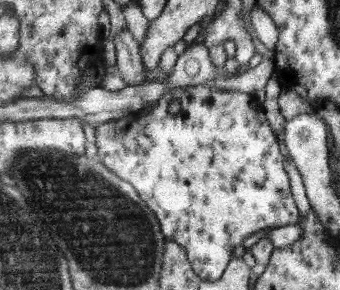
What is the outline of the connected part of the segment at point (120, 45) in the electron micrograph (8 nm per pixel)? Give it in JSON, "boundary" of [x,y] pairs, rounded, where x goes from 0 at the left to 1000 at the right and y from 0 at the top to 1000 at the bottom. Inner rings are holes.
{"boundary":[[[368,93],[332,128],[344,169],[350,255],[376,283],[376,297],[424,293],[429,276],[426,221],[415,200],[415,159],[397,121]]]}

